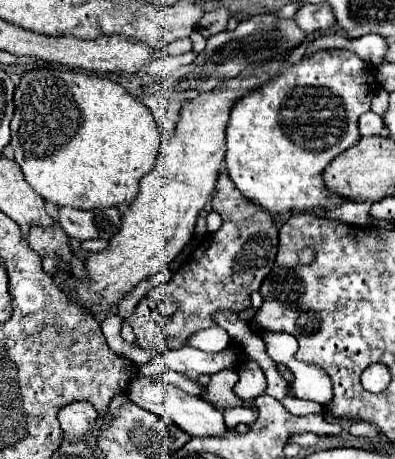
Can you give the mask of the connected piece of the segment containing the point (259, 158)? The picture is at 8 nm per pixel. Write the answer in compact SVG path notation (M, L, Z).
M323 50L305 56L299 64L281 70L279 76L235 102L225 130L227 174L245 198L263 206L271 214L311 208L331 210L343 204L339 200L331 200L327 190L323 190L323 170L333 158L359 142L361 136L357 122L359 116L371 108L371 98L375 92L375 68L371 64L367 66L357 54L349 50Z

